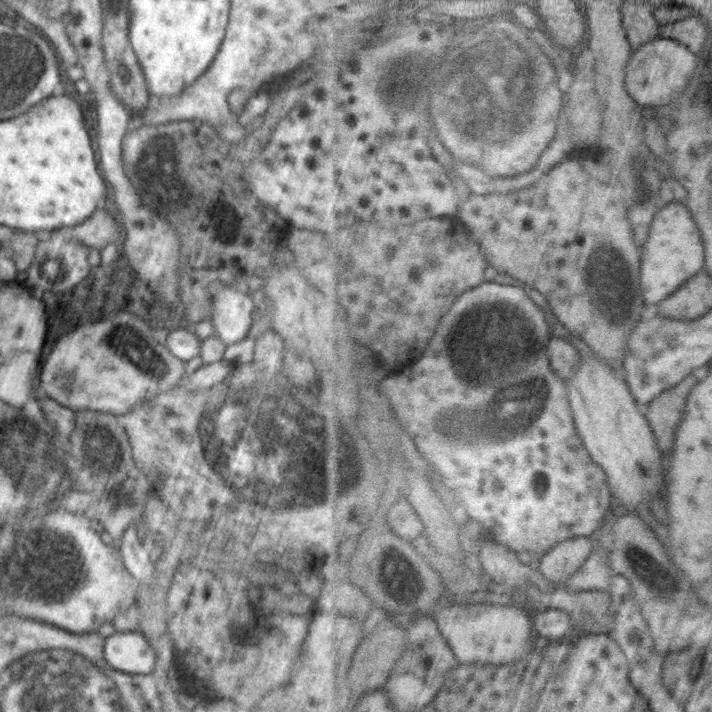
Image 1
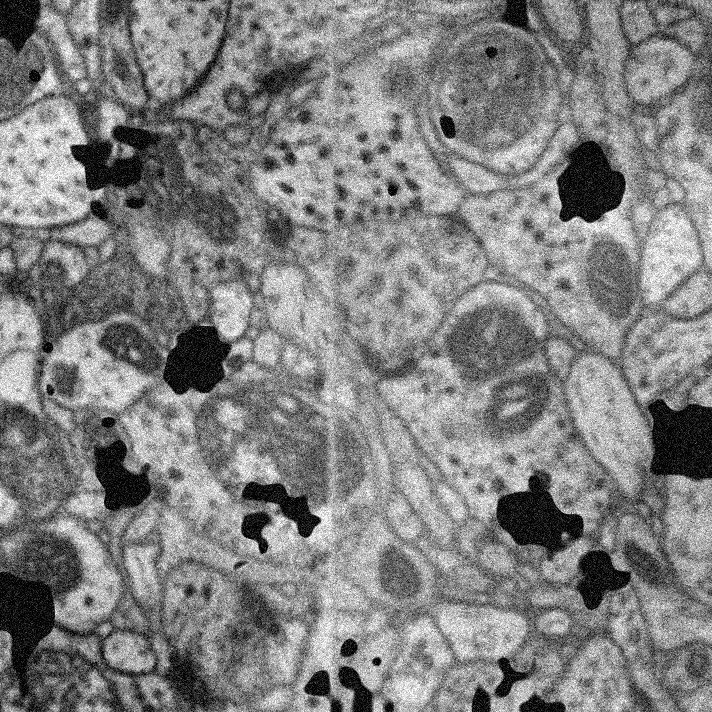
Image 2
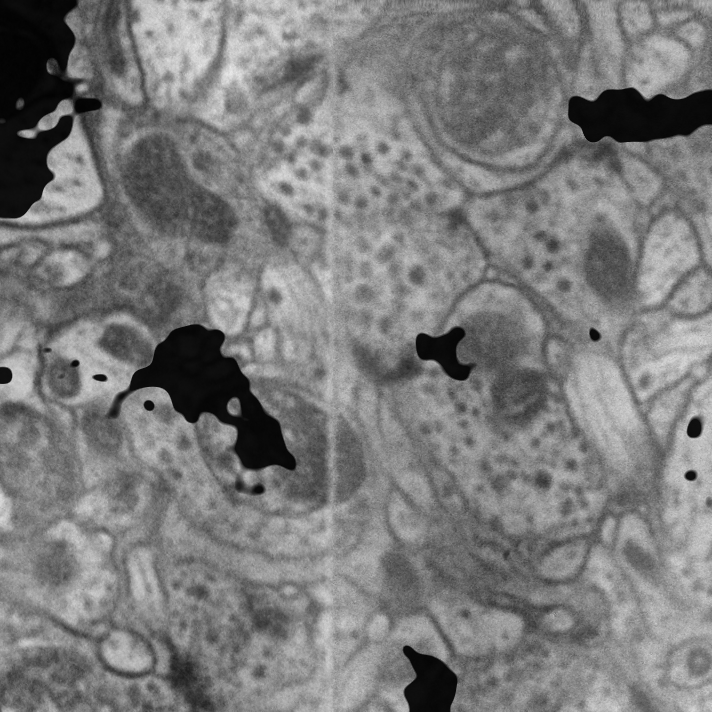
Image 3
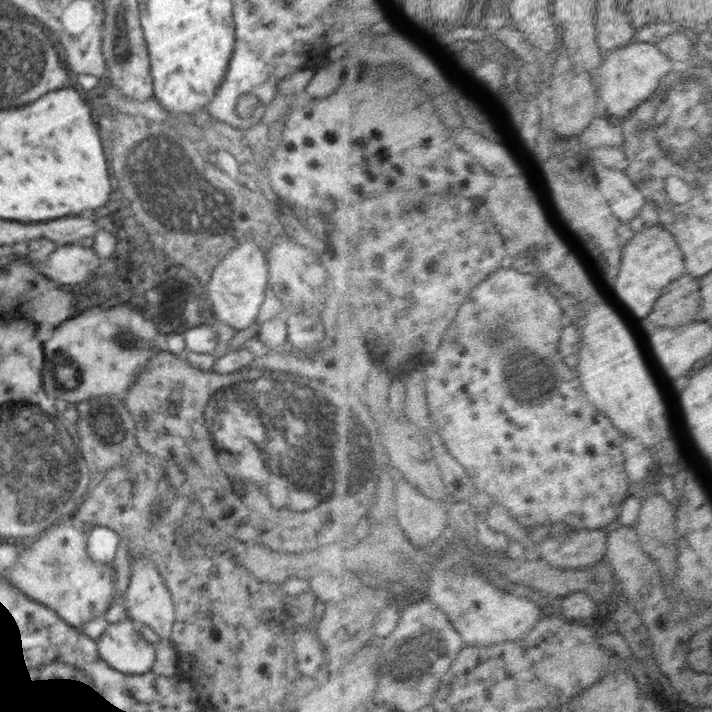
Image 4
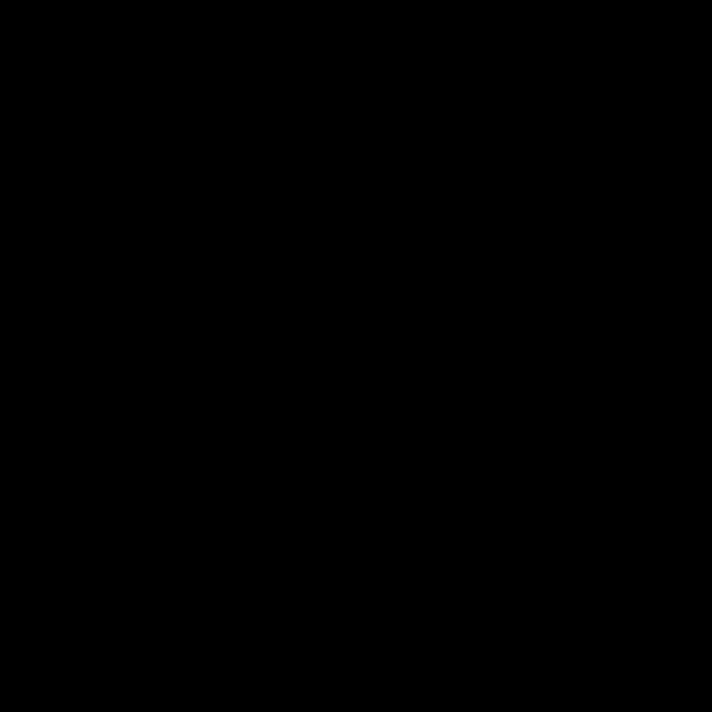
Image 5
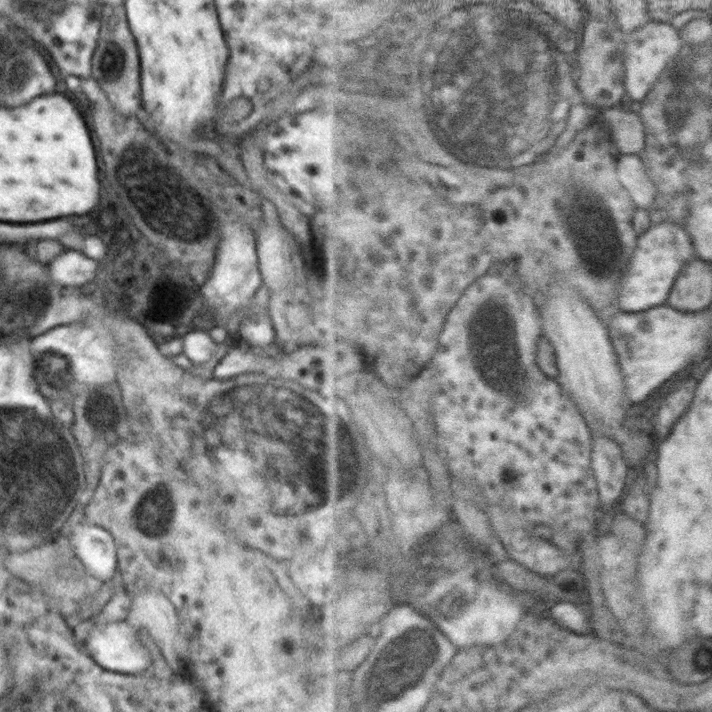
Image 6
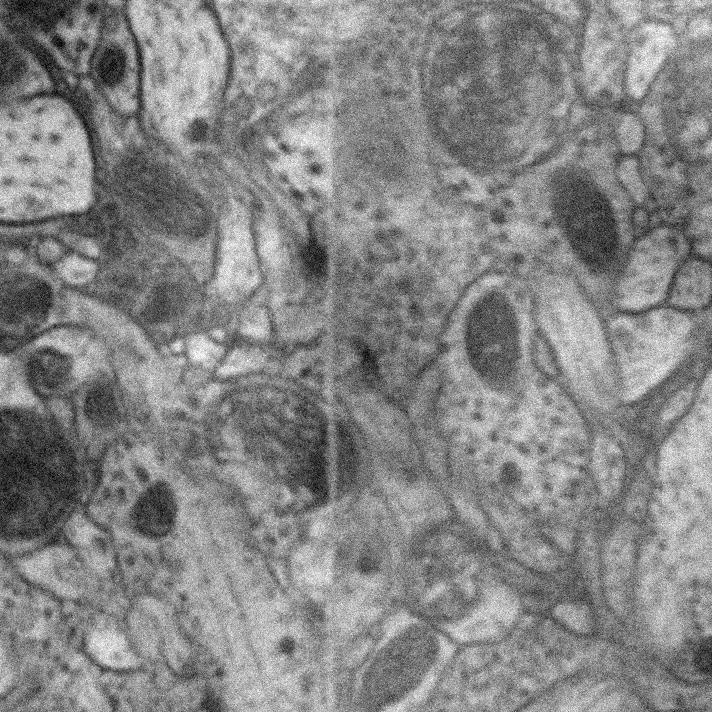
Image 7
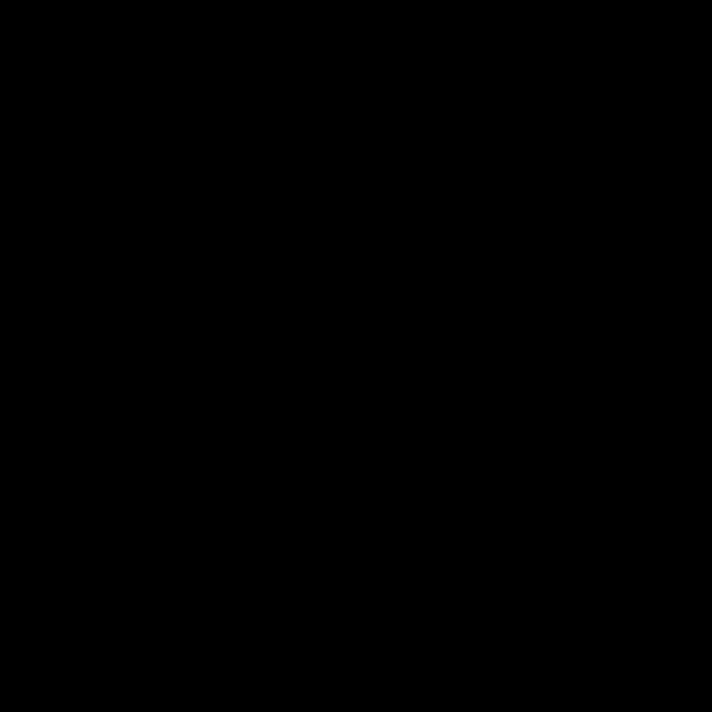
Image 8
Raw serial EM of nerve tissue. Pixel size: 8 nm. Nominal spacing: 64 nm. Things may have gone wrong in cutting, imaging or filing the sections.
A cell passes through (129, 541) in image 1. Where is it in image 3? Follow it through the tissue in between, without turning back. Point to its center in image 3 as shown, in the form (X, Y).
(146, 596)

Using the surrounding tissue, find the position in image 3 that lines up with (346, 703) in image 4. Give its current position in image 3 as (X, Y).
(340, 707)

